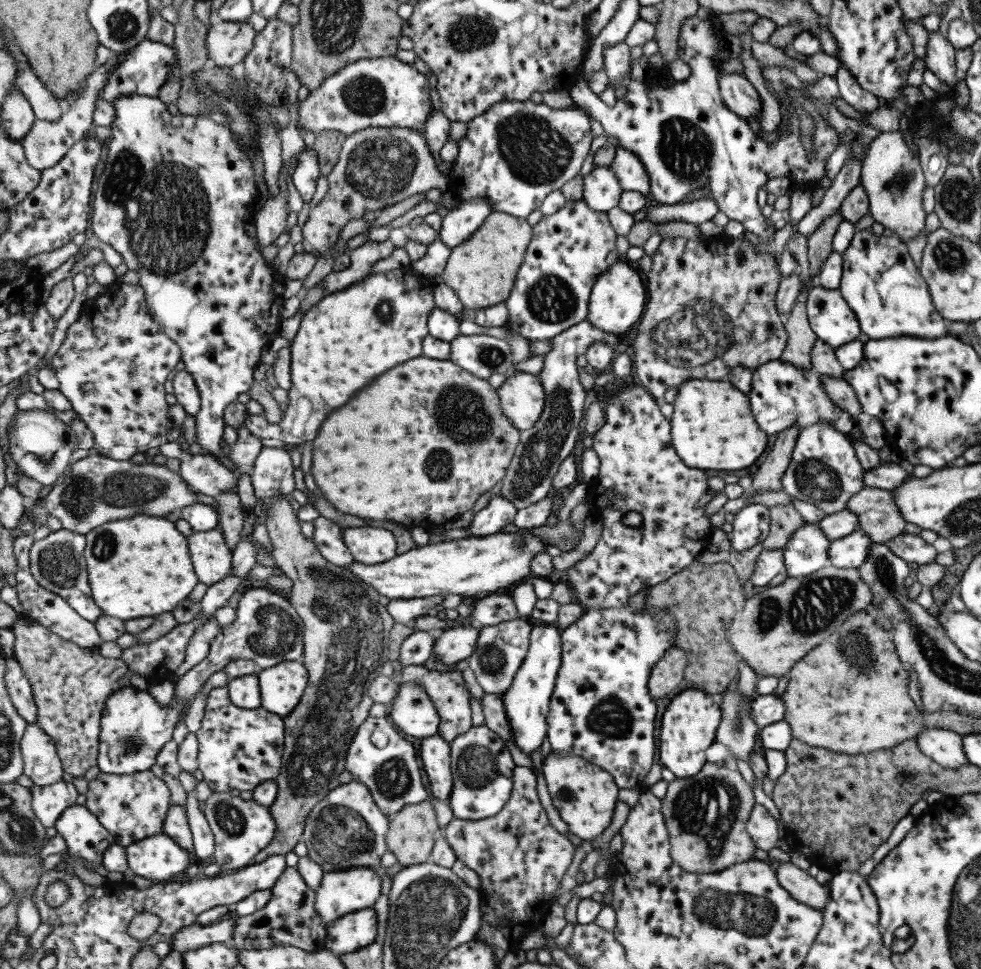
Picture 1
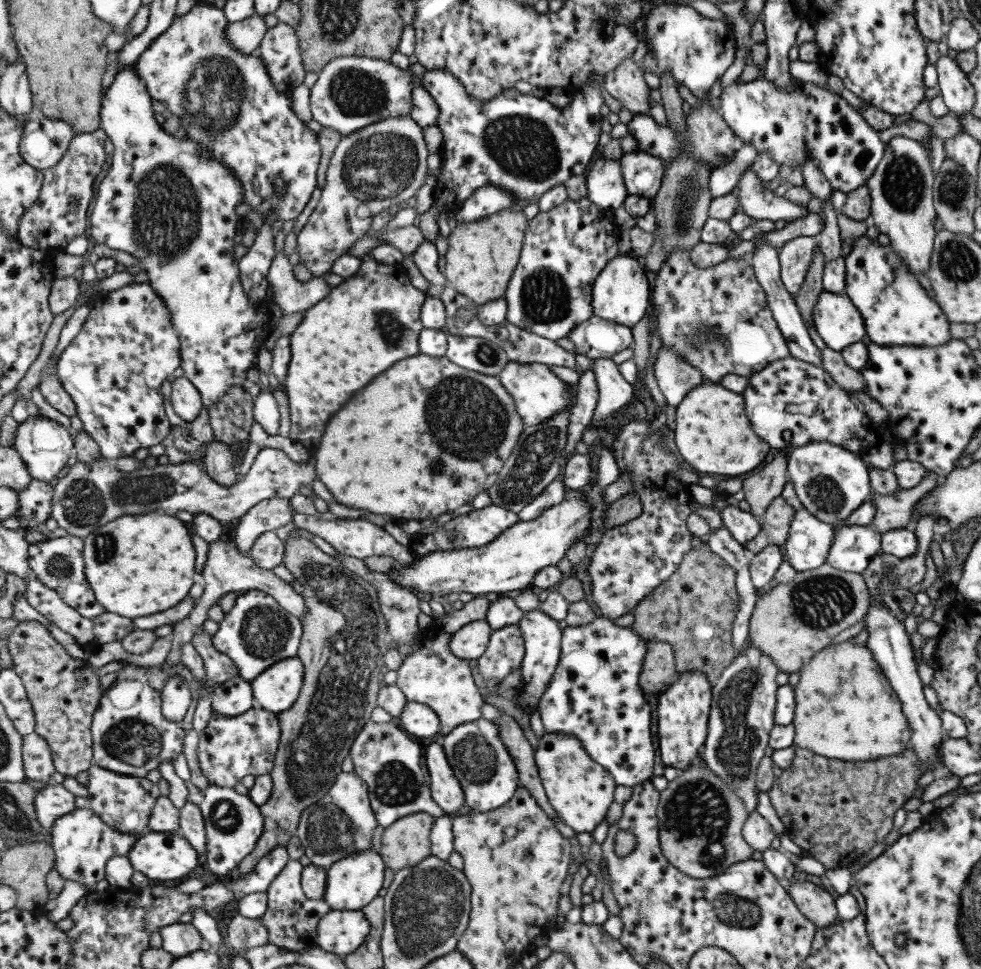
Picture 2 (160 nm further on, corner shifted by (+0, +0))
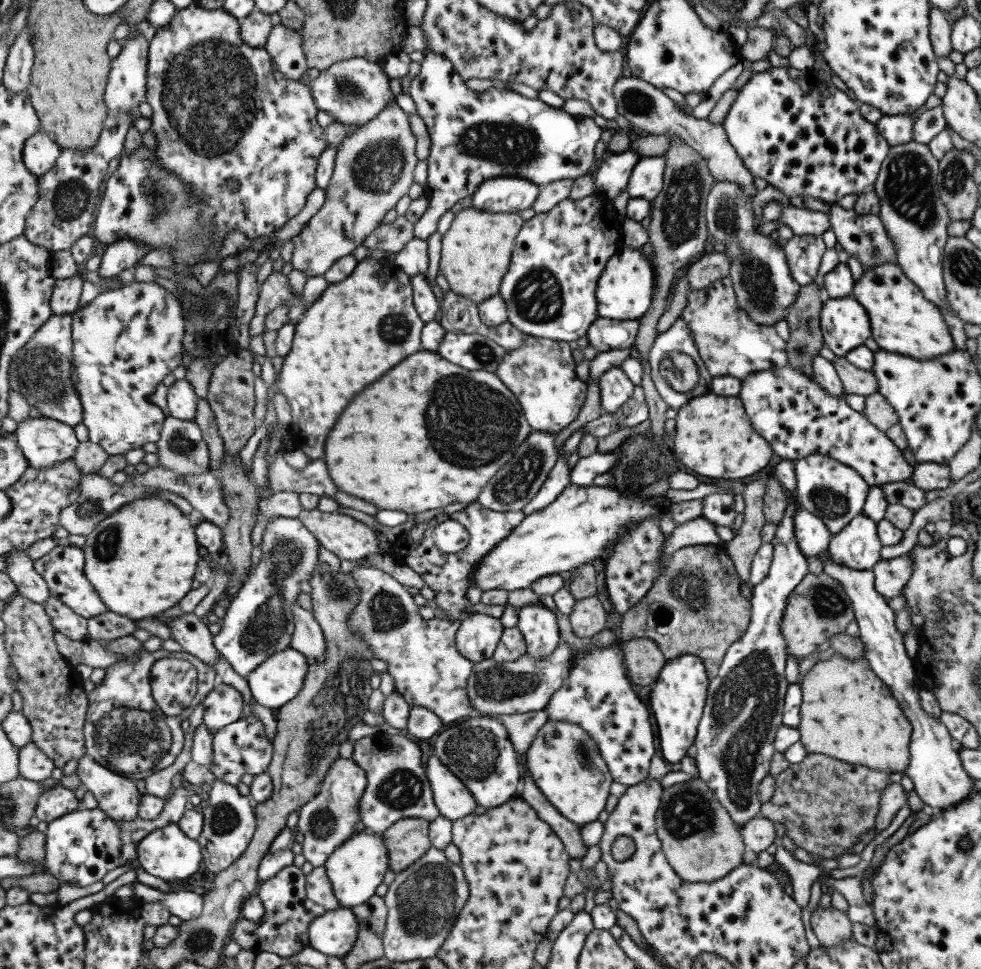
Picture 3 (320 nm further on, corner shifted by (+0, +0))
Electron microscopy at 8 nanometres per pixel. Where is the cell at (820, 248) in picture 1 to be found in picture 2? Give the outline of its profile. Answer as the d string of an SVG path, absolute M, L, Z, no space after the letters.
M816 246L807 274L801 283L800 289L793 296L794 303L806 328L814 327L812 310L818 296L824 291L822 289L822 270L824 264L823 257L821 257L818 246Z

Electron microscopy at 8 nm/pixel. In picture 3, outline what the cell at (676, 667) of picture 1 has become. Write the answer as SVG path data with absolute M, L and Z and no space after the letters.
M636 638L623 642L625 667L634 685L639 688L652 686L667 659L656 642L648 638Z

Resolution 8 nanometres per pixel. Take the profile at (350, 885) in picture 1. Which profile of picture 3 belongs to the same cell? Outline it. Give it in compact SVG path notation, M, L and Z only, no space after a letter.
M361 832L351 841L345 842L325 864L326 872L332 882L335 894L343 907L350 909L371 900L377 894L377 888L383 884L383 878L390 869L388 847L385 846L383 833Z

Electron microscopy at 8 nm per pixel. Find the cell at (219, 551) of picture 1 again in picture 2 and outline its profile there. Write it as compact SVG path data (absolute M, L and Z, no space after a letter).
M219 539L215 542L209 542L209 544L210 551L207 564L202 569L202 574L199 578L204 585L204 593L197 600L194 612L189 615L189 618L173 626L173 650L165 662L171 666L182 661L183 653L181 645L192 642L192 636L195 634L195 631L199 627L203 627L210 619L209 610L219 603L223 595L229 594L229 592L240 594L255 589L264 590L267 594L274 596L275 600L278 600L278 604L290 614L298 616L300 619L307 615L306 598L301 593L297 594L293 590L291 583L281 580L273 570L265 570L265 568L261 568L258 564L255 564L253 558L244 555L235 543L231 544L231 542Z

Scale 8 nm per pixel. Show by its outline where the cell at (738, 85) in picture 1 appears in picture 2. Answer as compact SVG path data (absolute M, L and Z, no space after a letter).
M763 76L744 83L735 81L727 85L718 96L720 116L725 120L727 127L733 131L740 145L752 149L754 155L766 150L772 162L778 166L781 164L800 166L801 170L806 156L810 156L833 191L849 193L865 185L885 150L885 143L881 142L878 132L869 128L863 117L852 109L844 98L835 94L828 85L819 88L819 85L814 83L793 80L788 86L791 86L790 91L776 87L775 83Z

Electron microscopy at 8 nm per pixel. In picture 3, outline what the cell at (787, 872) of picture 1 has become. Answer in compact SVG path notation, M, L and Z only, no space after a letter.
M817 903L816 909L811 912L810 916L810 927L813 934L817 937L819 941L819 946L821 947L835 947L843 941L843 939L851 939L851 922L847 919L846 913L838 911L831 906L825 909L818 908L819 903Z

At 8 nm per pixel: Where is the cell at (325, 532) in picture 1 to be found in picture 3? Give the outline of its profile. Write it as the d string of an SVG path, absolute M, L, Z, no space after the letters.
M359 567L352 573L360 588L360 600L363 602L359 602L355 612L350 615L348 629L364 638L376 658L387 661L386 672L394 678L395 690L402 693L412 707L429 708L448 725L467 717L482 716L478 710L474 709L468 695L468 682L475 673L474 662L460 653L456 643L456 634L462 621L453 622L447 618L437 621L425 620L419 614L419 606L415 604L408 587L397 582L391 574L387 574L383 570L374 567Z

